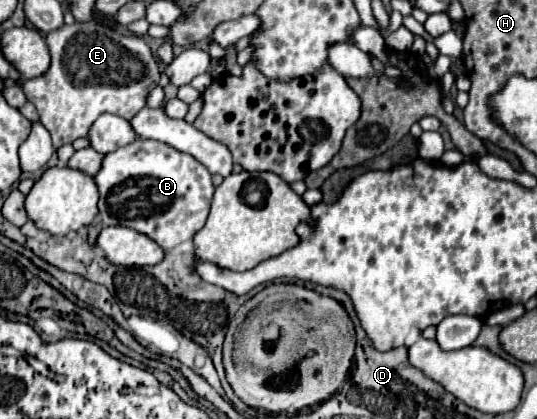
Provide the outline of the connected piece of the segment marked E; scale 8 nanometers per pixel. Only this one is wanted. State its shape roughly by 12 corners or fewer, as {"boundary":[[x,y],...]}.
{"boundary":[[97,22],[51,30],[25,80],[53,146],[103,112],[133,118],[159,62]]}

